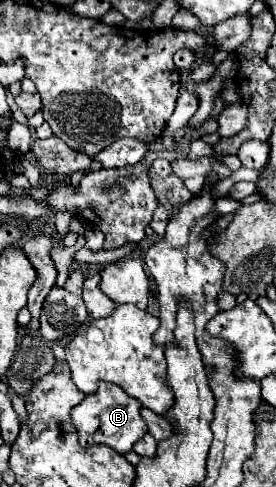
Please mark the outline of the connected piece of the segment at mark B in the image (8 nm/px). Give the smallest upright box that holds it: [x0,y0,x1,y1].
[71,382,147,454]

